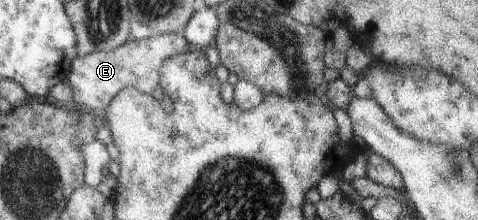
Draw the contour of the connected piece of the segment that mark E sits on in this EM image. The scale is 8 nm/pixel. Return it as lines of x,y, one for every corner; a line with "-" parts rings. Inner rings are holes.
165,33
134,39
131,36
110,51
93,51
76,56
70,63
66,79
71,90
71,101
80,109
100,114
109,101
122,88
133,87
143,94
150,94
158,85
159,68
163,60
177,52
189,52
194,48
178,33

